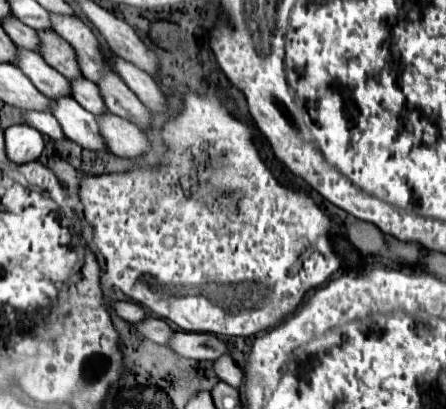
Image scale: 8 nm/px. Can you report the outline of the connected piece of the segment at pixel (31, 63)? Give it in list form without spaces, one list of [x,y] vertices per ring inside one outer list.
[[[19,48],[17,66],[27,74],[35,88],[51,100],[61,98],[61,94],[69,94],[69,80],[51,68],[37,52]]]

